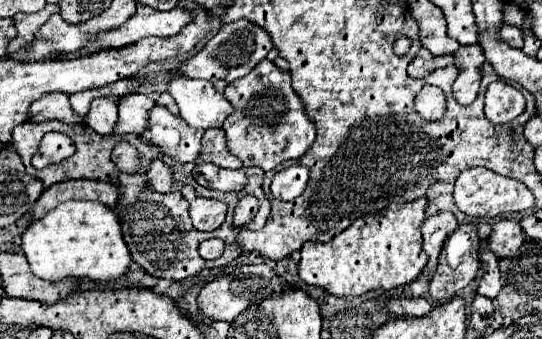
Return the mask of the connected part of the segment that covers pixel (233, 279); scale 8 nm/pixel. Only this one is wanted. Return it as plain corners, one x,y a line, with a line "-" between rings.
266,263
242,265
242,267
236,267
236,271
232,271
230,275
218,277
218,279
210,281
208,285
204,285
204,289
198,295
198,307
212,321
232,323
244,309
258,305
260,301
264,301
270,295
280,295
282,291
284,291
284,285
270,265
266,265

